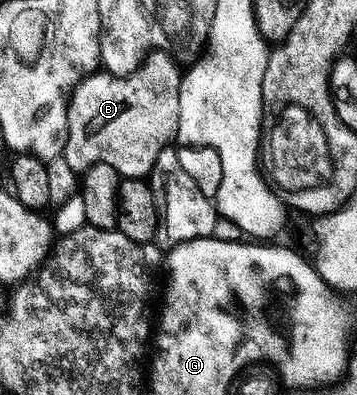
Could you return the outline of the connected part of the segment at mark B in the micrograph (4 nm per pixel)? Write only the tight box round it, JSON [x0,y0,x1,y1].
[63,51,182,179]

